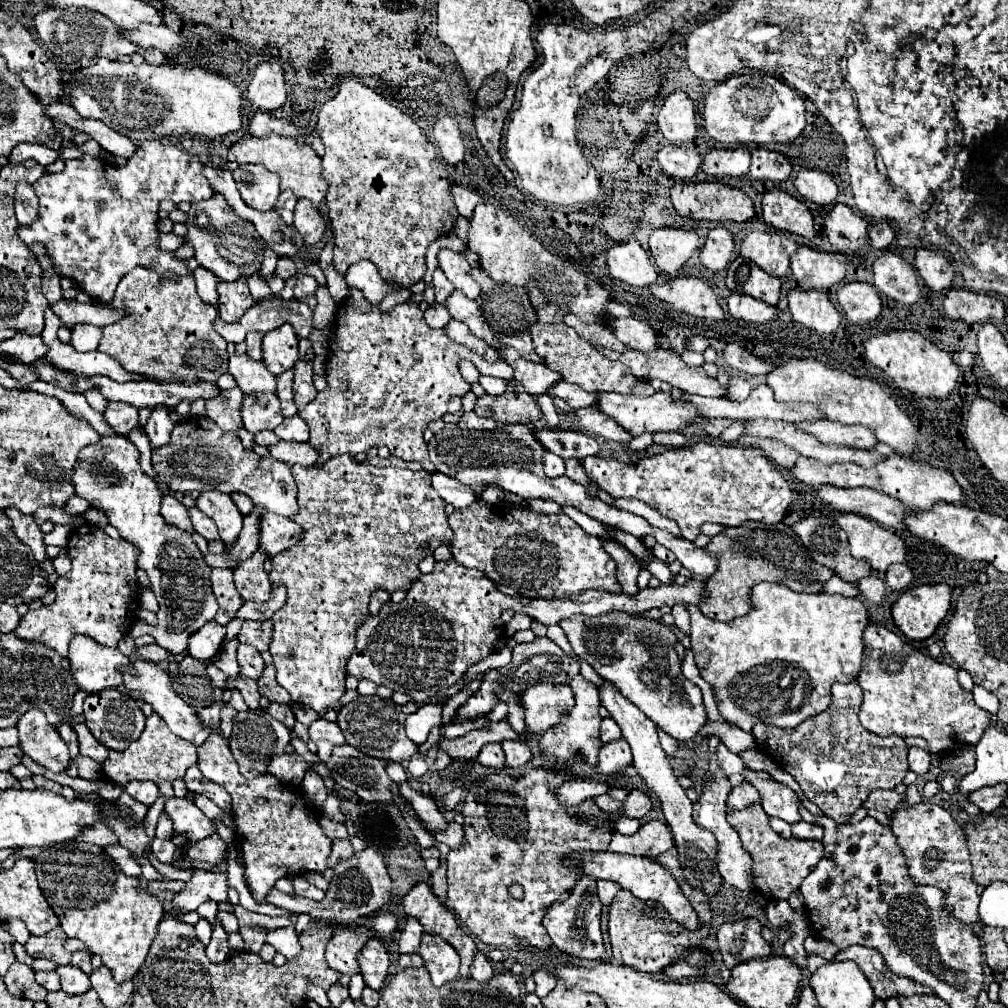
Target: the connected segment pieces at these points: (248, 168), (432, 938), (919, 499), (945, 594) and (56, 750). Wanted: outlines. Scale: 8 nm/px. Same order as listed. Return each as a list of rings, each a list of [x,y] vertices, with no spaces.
[[[238,165],[238,169],[234,171],[234,181],[242,199],[250,207],[258,211],[274,209],[274,203],[280,195],[278,175],[270,173],[262,165]]]
[[[424,933],[418,953],[424,959],[424,967],[430,971],[434,987],[442,987],[444,983],[458,979],[460,955],[442,937]]]
[[[890,455],[876,463],[876,471],[880,475],[880,491],[906,503],[910,509],[930,509],[938,501],[964,503],[964,491],[956,483],[956,479],[948,471],[932,467],[924,461],[916,463],[912,459],[902,459],[898,455]]]
[[[946,583],[908,589],[892,605],[894,623],[908,639],[928,639],[948,615],[950,599],[952,589]]]
[[[30,709],[18,721],[22,751],[42,767],[62,773],[70,765],[70,753],[56,727],[50,727],[44,711]]]

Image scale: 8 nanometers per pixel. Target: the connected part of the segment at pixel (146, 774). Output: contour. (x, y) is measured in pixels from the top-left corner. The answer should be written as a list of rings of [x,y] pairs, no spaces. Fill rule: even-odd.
[[[152,713],[146,719],[146,727],[144,727],[142,735],[134,743],[130,743],[130,747],[126,751],[110,751],[106,763],[102,763],[102,771],[110,781],[114,781],[120,787],[126,787],[126,783],[130,783],[134,779],[148,779],[154,783],[160,783],[160,781],[172,783],[176,779],[182,779],[186,769],[190,765],[194,765],[196,759],[198,759],[196,747],[192,743],[186,743],[178,735],[174,735],[166,727],[162,717]]]

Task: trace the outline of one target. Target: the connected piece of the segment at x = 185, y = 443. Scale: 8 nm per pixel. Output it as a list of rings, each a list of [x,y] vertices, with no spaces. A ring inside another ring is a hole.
[[[194,417],[176,423],[172,443],[152,451],[152,465],[158,473],[158,485],[168,487],[172,493],[180,491],[222,491],[222,493],[246,493],[256,507],[290,517],[298,511],[296,483],[290,467],[278,463],[278,459],[260,457],[254,451],[246,451],[236,433],[224,433],[212,419]]]

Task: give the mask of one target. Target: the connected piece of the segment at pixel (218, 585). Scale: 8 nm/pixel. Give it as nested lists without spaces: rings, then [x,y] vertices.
[[[212,569],[210,581],[212,581],[214,597],[216,597],[218,605],[220,605],[220,609],[216,613],[216,621],[220,625],[226,625],[228,621],[234,619],[234,615],[242,607],[244,599],[236,591],[234,577],[232,577],[232,571],[230,569]]]

